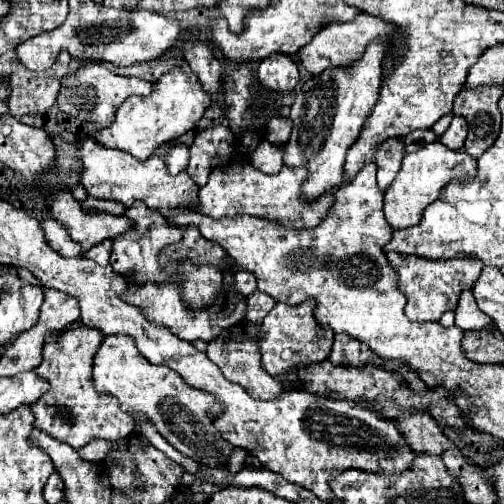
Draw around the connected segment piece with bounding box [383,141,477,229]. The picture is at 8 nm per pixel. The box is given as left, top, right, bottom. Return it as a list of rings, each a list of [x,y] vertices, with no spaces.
[[[433,141],[415,153],[407,153],[403,157],[403,165],[393,185],[385,193],[385,217],[393,229],[405,229],[419,223],[423,209],[439,197],[443,185],[451,179],[467,179],[477,171],[477,161],[469,157],[465,151],[445,149],[443,143]]]

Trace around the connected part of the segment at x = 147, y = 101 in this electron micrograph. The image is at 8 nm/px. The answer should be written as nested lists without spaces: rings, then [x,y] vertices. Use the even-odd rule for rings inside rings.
[[[175,69],[165,73],[157,83],[149,97],[129,97],[121,107],[117,119],[109,127],[95,125],[91,137],[103,147],[115,147],[121,151],[131,153],[135,159],[145,161],[149,155],[167,141],[177,139],[179,135],[187,133],[211,105],[211,99],[201,89],[195,73]]]

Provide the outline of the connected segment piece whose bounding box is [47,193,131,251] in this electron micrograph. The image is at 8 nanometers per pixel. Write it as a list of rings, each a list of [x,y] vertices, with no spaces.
[[[59,193],[57,197],[47,199],[51,207],[53,219],[63,223],[71,237],[81,243],[81,247],[87,251],[95,243],[101,243],[103,239],[113,239],[129,229],[131,221],[107,213],[85,213],[81,209],[81,203],[71,197],[71,193]]]

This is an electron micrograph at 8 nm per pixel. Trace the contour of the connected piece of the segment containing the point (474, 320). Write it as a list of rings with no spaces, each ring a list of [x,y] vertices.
[[[463,291],[459,305],[455,309],[455,325],[461,327],[463,331],[471,331],[471,329],[485,329],[489,323],[491,319],[477,307],[471,291]]]

